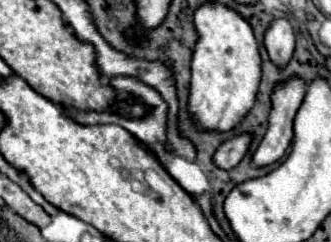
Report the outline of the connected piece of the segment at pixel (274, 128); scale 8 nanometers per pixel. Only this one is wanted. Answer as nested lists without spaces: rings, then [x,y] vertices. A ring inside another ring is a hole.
[[[297,77],[277,85],[273,91],[273,109],[269,117],[269,129],[253,155],[257,167],[271,165],[283,157],[293,139],[293,119],[305,97],[305,83]]]

